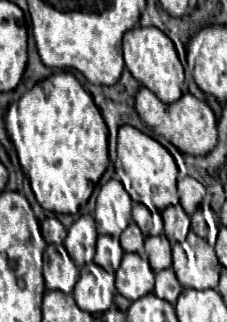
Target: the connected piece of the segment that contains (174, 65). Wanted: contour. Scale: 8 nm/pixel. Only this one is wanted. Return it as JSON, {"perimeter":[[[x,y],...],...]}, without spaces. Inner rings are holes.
{"perimeter":[[[134,27],[124,35],[124,61],[132,77],[148,87],[162,103],[174,103],[184,93],[185,72],[174,43],[158,27]]]}

